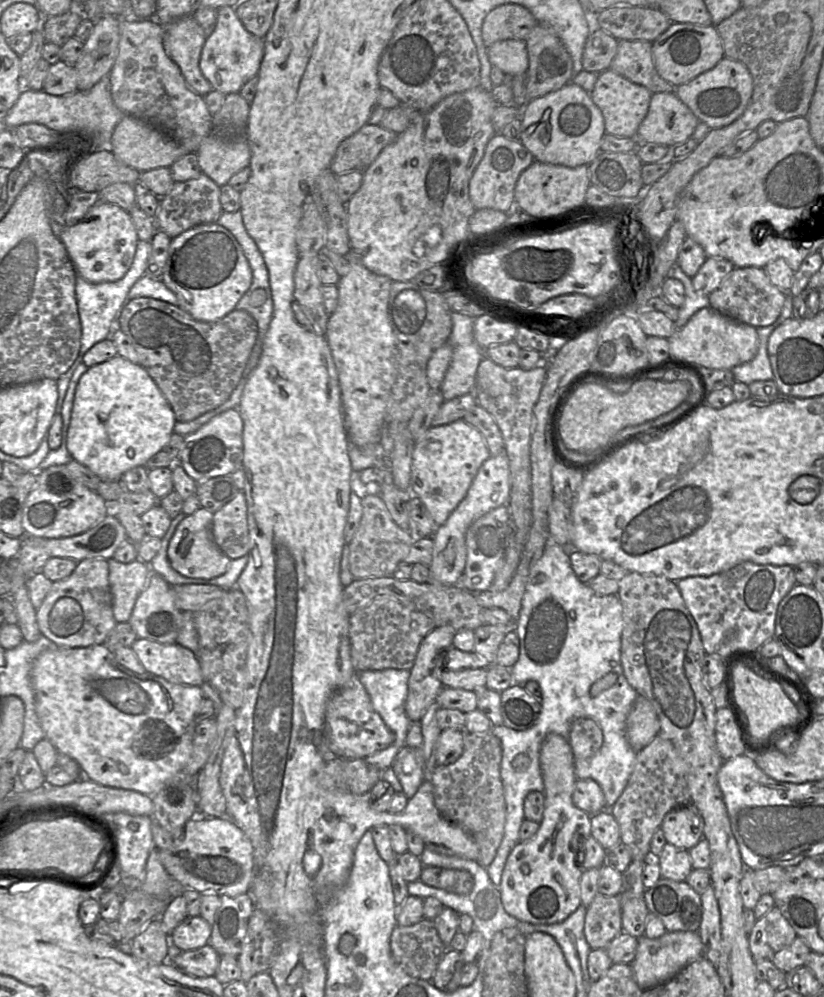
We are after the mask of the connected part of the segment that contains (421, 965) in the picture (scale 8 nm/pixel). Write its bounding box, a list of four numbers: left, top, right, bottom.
[390,919,447,981]

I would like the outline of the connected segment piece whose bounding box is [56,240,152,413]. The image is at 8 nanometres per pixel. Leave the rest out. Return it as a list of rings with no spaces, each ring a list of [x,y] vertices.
[[[138,241],[136,253],[133,263],[127,273],[119,280],[114,282],[91,283],[77,274],[75,293],[78,306],[78,313],[81,322],[82,336],[81,348],[72,366],[57,380],[58,400],[56,404],[56,413],[61,413],[64,398],[69,386],[69,382],[76,368],[82,363],[85,353],[96,343],[109,338],[112,331],[116,328],[117,317],[127,302],[127,296],[131,287],[138,281],[144,274],[148,259],[151,253],[151,241]]]

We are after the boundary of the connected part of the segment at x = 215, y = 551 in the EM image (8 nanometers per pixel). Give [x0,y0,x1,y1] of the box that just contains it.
[167,507,231,579]

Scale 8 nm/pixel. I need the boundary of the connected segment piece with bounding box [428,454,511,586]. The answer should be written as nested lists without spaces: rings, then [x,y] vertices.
[[[506,454],[490,456],[479,468],[465,498],[451,513],[448,520],[436,528],[433,534],[433,557],[428,566],[431,580],[446,586],[457,584],[462,575],[467,558],[466,532],[480,517],[504,506],[510,497],[511,478]]]

